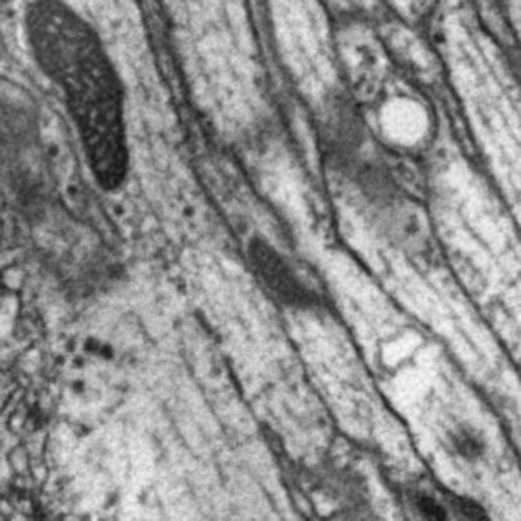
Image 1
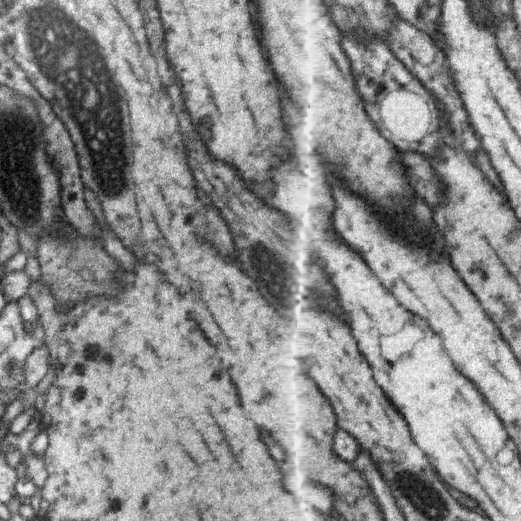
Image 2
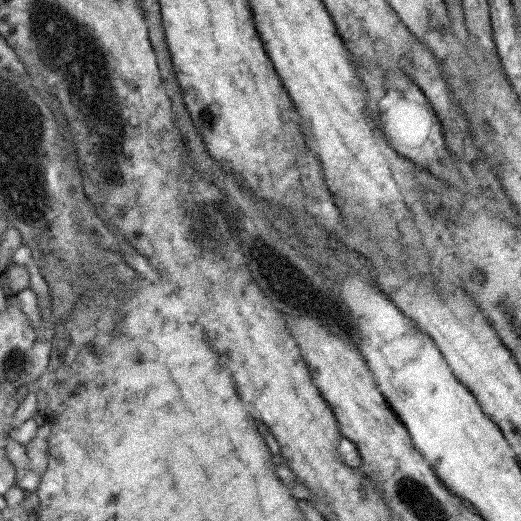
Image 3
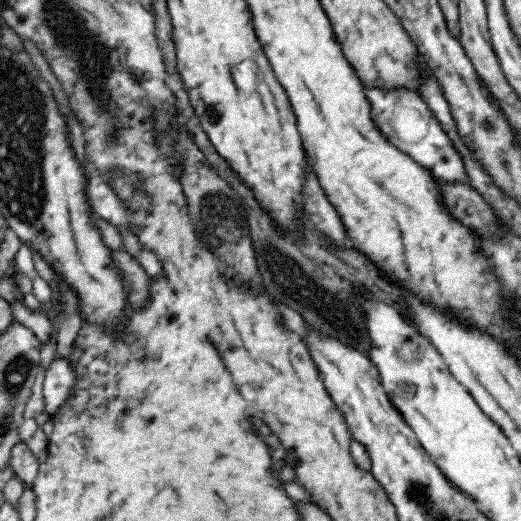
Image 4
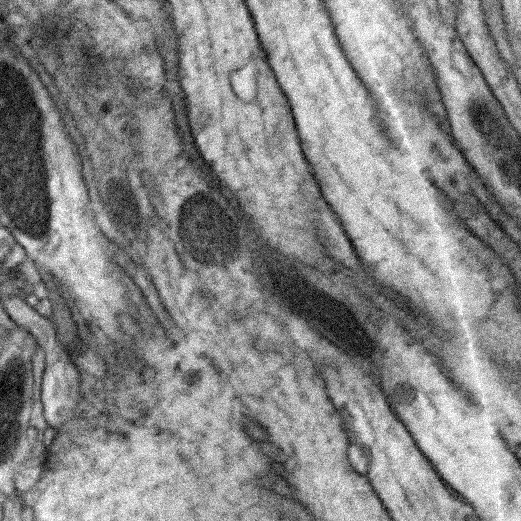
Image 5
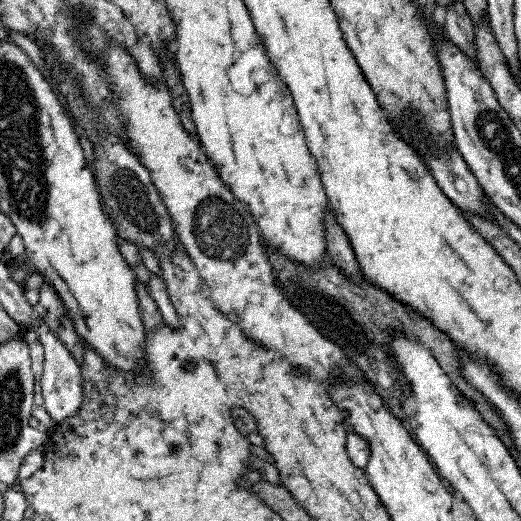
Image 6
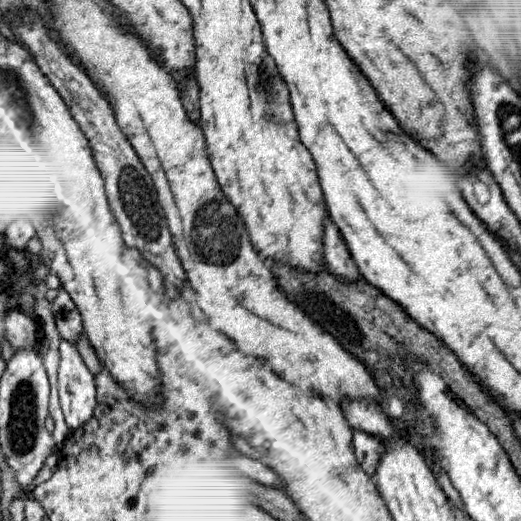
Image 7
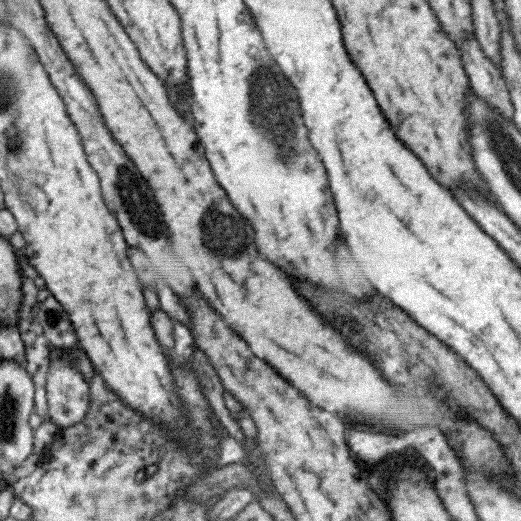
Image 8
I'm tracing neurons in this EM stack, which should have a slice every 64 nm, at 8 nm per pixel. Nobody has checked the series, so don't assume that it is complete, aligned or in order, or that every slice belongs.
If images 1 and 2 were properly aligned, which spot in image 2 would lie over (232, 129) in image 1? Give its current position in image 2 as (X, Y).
(232, 136)

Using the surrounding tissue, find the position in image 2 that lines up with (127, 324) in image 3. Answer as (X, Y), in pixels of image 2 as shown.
(127, 331)

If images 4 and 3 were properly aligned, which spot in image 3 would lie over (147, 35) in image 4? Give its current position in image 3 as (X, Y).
(141, 39)

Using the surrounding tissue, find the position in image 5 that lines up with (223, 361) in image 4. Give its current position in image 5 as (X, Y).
(225, 377)

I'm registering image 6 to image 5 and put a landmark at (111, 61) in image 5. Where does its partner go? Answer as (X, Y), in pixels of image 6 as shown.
(108, 57)

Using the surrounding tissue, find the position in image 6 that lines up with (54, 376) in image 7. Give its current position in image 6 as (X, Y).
(40, 377)

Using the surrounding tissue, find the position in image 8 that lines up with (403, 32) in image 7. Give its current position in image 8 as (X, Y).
(398, 41)

